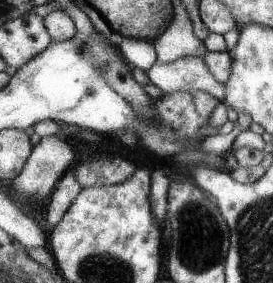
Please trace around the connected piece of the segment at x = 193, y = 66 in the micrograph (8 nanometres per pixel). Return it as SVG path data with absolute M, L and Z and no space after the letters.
M181 57L166 64L155 62L145 75L149 84L163 93L203 90L223 101L223 84L217 84L201 57Z

